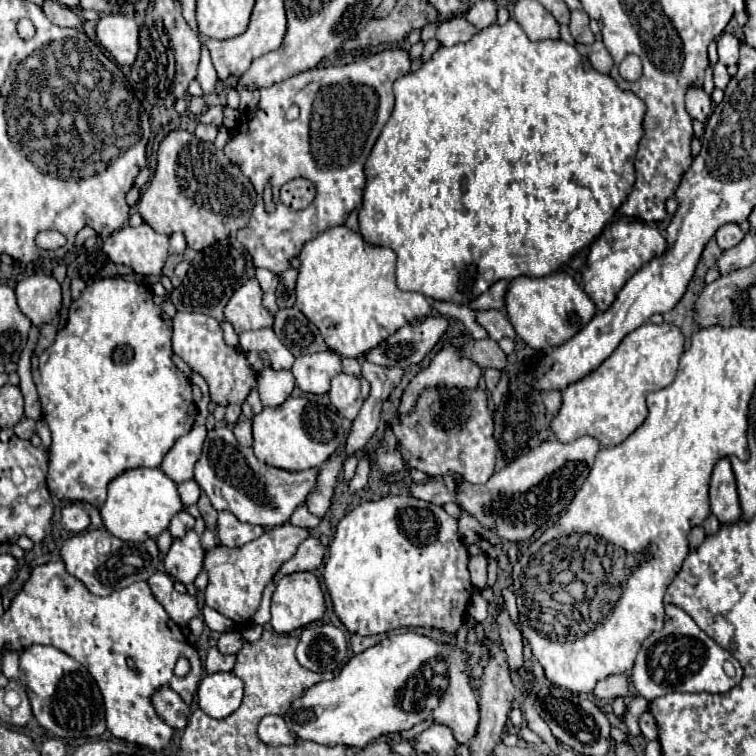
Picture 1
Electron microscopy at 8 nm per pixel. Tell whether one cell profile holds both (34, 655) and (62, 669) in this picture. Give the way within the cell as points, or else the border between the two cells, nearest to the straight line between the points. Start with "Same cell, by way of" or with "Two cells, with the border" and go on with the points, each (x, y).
Same cell, by way of (43, 669)

